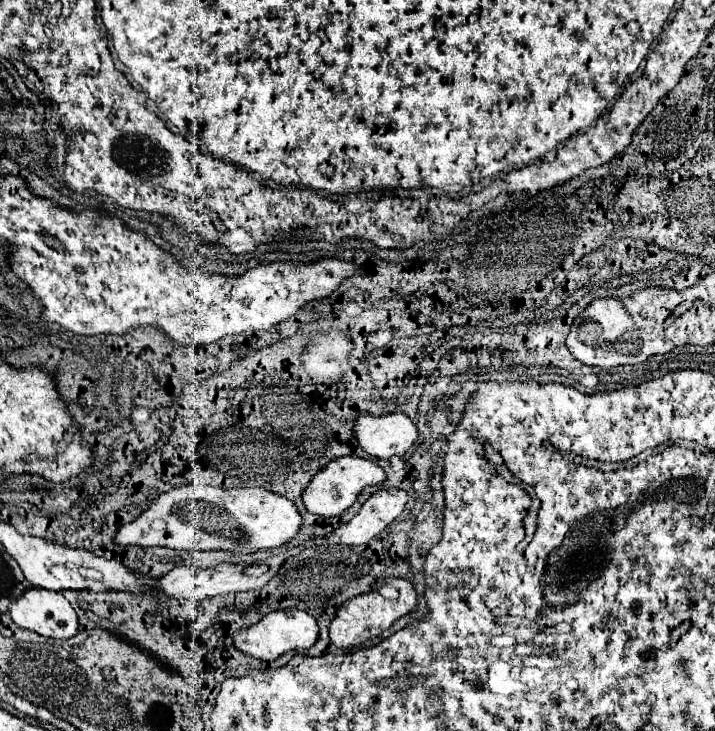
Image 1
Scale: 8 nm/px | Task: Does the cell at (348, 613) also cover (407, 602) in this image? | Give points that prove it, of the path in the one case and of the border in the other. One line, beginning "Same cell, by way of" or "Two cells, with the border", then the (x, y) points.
Same cell, by way of (382, 615)

